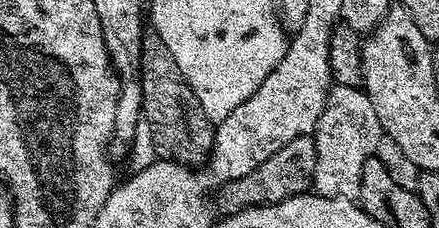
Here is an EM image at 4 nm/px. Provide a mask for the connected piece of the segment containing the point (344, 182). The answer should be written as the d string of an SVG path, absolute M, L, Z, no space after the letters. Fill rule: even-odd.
M335 85L326 97L324 110L320 112L312 137L316 144L313 193L325 198L357 199L364 164L375 157L378 142L384 137L376 108L372 108L372 100L365 89Z

